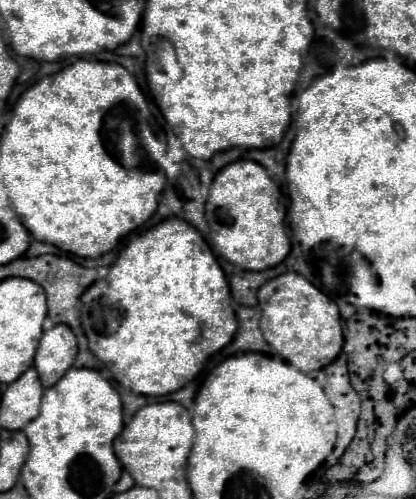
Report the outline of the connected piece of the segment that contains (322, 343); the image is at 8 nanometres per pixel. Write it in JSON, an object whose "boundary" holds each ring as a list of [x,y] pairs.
{"boundary":[[[286,272],[268,280],[258,290],[258,312],[264,340],[302,372],[328,366],[344,344],[338,306],[298,272]]]}

